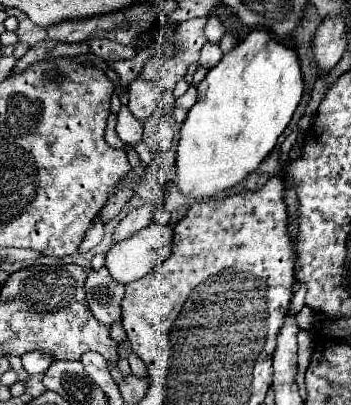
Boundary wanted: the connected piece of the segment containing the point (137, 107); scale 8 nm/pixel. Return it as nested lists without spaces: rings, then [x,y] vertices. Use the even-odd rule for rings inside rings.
[[[133,80],[129,84],[129,108],[133,112],[133,116],[141,122],[147,122],[147,114],[155,110],[157,100],[161,98],[163,90],[147,80]]]

